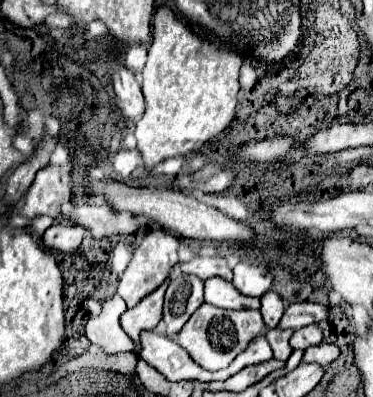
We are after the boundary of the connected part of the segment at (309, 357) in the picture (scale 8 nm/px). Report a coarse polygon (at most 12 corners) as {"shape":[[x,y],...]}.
{"shape":[[323,341],[305,349],[303,363],[327,367],[339,347]]}

